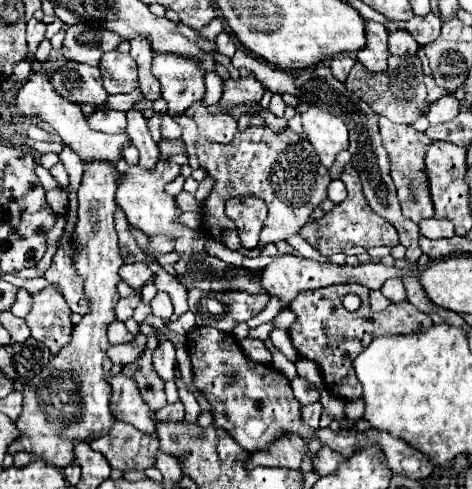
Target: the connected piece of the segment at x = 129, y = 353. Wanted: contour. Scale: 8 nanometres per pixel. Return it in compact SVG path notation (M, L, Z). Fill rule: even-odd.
M143 333L135 335L135 339L131 343L125 343L125 345L117 345L117 347L111 347L107 353L109 353L109 359L113 363L121 363L121 365L127 365L127 363L133 363L137 361L143 351L147 349L147 337Z

